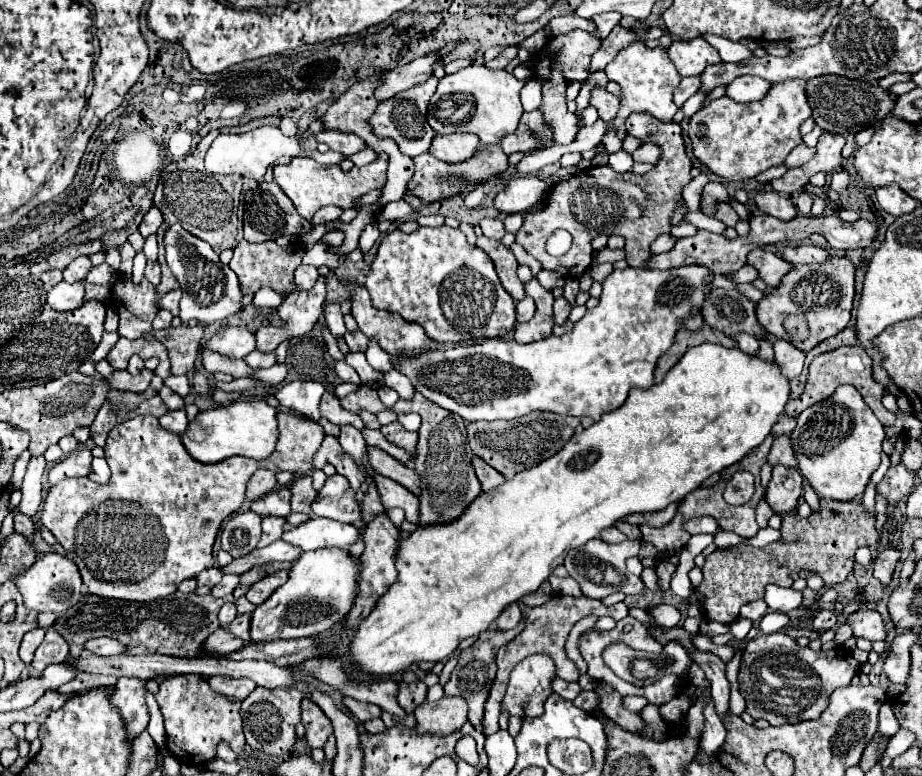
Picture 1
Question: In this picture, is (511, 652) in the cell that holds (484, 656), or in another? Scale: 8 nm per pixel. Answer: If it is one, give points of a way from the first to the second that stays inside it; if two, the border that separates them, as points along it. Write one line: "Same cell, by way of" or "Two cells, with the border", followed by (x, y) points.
Two cells, with the border (482, 724), (485, 708), (490, 698), (490, 689), (494, 684), (497, 673), (496, 652), (523, 631), (523, 626), (525, 626), (524, 619)

